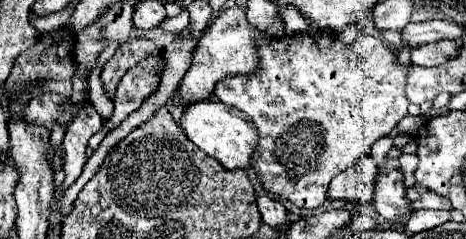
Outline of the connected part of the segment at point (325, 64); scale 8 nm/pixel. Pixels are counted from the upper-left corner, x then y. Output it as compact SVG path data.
M316 33L314 37L312 35L304 35L300 39L296 37L272 37L272 39L264 39L260 45L258 45L258 53L260 53L260 59L262 59L262 67L256 75L248 75L248 77L226 77L222 83L216 85L216 91L214 95L230 105L230 107L236 107L240 111L244 111L256 125L258 129L258 149L254 153L254 171L262 183L262 187L268 191L268 193L274 193L274 195L280 195L284 199L288 199L290 203L294 203L296 207L306 207L306 209L316 209L320 207L324 201L326 201L326 191L328 191L328 183L342 171L346 171L354 161L358 161L360 157L368 155L372 145L380 139L380 137L388 137L392 133L392 129L398 125L398 121L408 115L408 105L410 101L406 99L406 71L408 67L400 67L398 61L396 61L396 55L392 53L392 49L388 47L388 43L384 41L378 41L374 37L364 37L362 41L358 41L356 45L352 47L342 47L342 43L338 39L332 37L332 33Z

